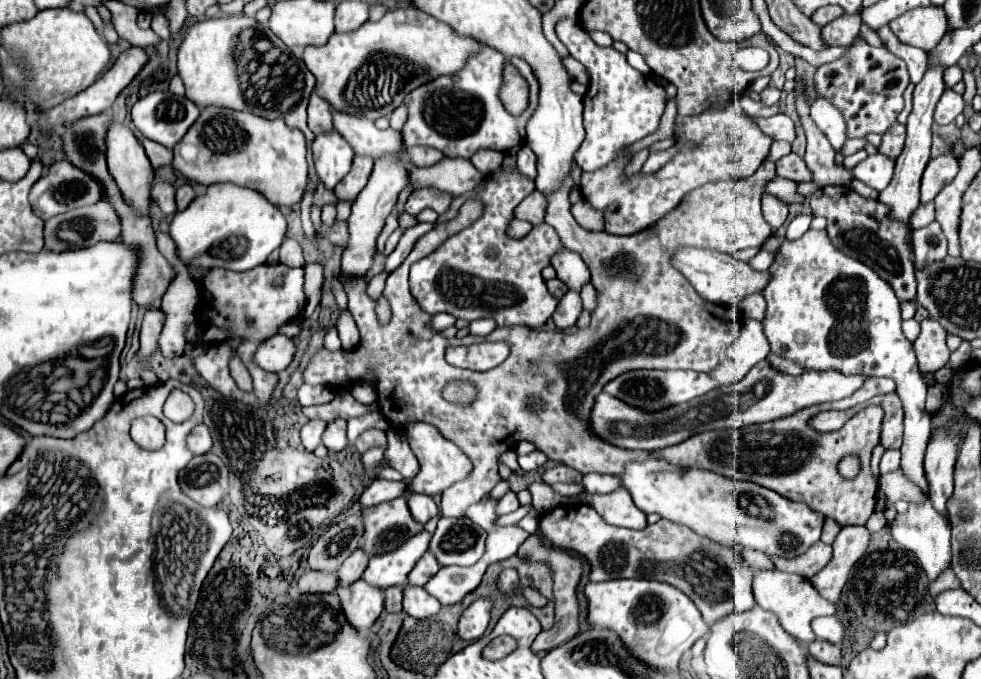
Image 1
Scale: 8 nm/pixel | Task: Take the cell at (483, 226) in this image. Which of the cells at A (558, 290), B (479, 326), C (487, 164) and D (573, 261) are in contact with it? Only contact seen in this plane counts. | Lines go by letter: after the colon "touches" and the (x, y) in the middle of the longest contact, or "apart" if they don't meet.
A: touches (551, 292)
B: touches (486, 317)
C: touches (494, 171)
D: touches (553, 254)

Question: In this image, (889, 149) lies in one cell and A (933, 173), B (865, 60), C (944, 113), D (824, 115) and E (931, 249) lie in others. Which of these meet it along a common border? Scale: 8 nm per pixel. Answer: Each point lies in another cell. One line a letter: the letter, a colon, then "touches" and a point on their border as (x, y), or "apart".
A: apart
B: touches (888, 128)
C: apart
D: apart
E: apart

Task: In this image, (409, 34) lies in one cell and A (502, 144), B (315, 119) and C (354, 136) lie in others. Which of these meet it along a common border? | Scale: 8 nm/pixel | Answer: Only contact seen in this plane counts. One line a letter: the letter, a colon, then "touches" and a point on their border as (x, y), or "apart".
A: touches (444, 75)
B: touches (323, 98)
C: touches (352, 114)

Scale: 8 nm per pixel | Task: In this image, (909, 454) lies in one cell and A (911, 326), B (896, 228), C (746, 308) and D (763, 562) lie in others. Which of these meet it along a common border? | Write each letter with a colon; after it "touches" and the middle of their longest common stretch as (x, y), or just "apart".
A: touches (904, 333)
B: touches (863, 263)
C: touches (765, 305)
D: apart

